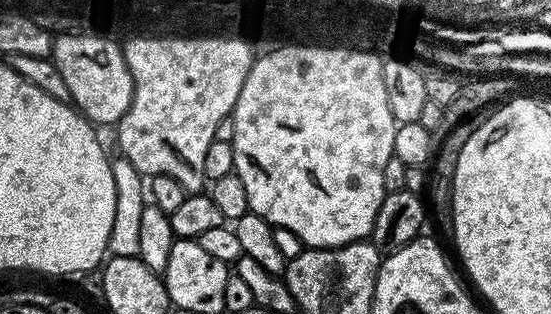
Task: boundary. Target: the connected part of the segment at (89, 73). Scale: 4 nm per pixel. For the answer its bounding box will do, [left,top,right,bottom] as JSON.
[52,32,134,126]

